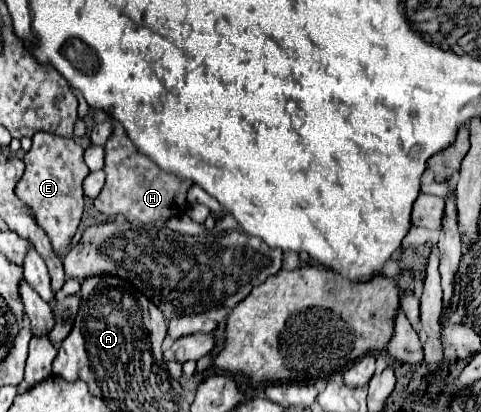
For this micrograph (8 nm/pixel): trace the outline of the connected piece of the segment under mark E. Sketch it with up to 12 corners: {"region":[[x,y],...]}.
{"region":[[36,133],[16,195],[56,255],[78,229],[90,173],[74,139]]}

